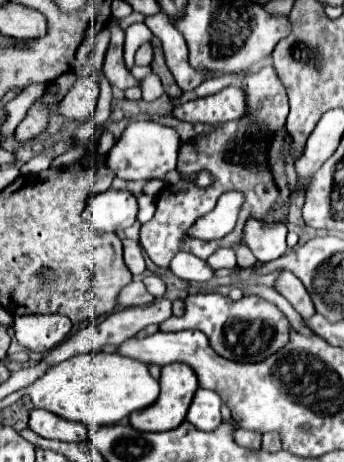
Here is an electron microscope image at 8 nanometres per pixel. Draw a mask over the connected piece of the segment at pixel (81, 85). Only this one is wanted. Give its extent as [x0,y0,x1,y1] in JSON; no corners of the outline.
[58,72,100,120]

